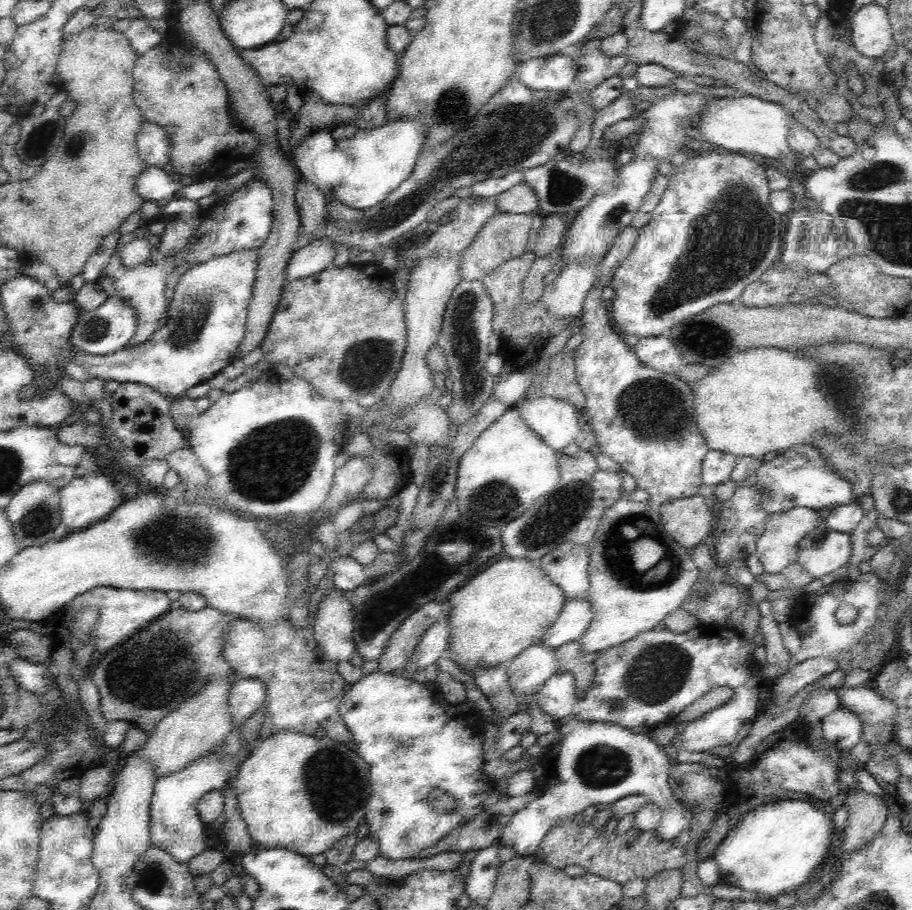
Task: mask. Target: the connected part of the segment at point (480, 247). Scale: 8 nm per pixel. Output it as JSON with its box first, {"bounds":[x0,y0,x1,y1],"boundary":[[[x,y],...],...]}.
{"bounds":[460,211,532,280],"boundary":[[[496,211],[486,224],[476,233],[472,244],[463,252],[460,276],[464,280],[478,280],[499,267],[502,262],[524,254],[528,246],[528,233],[532,227],[532,217],[528,214],[512,214]]]}

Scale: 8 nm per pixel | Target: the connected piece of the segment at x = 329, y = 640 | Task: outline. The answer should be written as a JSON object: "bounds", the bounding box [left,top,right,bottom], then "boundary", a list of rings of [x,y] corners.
{"bounds":[314,588,357,663],"boundary":[[[332,588],[318,604],[314,618],[314,639],[323,654],[338,663],[357,658],[352,639],[354,611],[342,590]]]}

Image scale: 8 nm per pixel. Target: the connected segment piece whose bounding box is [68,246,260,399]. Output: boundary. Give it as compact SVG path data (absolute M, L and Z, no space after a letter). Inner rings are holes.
M259 248L234 250L188 268L169 299L166 324L157 328L146 342L106 356L85 354L71 346L68 359L75 360L91 377L138 383L171 399L180 398L193 386L208 382L237 357L257 276Z

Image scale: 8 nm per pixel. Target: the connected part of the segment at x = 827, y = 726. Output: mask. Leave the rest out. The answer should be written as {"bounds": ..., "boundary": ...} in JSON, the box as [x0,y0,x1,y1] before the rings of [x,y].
{"bounds":[821,707,862,762],"boundary":[[[844,707],[834,709],[821,720],[823,738],[840,752],[845,762],[845,756],[862,739],[862,721],[854,711]]]}

